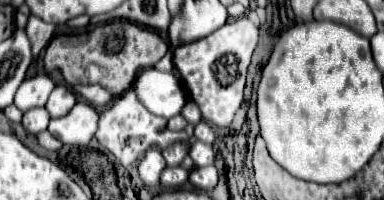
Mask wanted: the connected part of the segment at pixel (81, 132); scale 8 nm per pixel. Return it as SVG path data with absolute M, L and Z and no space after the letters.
M79 101L65 117L51 119L49 133L65 145L73 147L87 147L97 131L97 111Z

